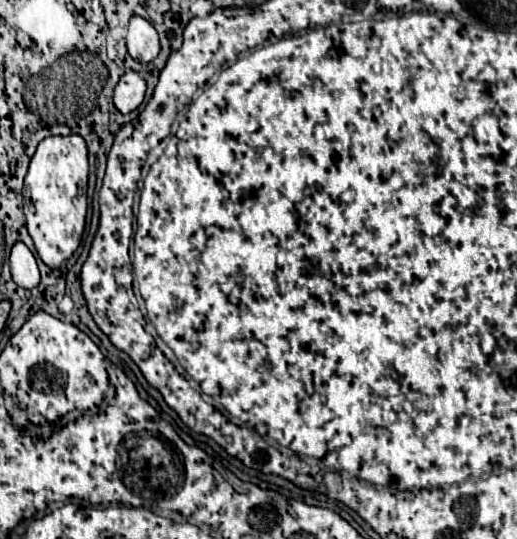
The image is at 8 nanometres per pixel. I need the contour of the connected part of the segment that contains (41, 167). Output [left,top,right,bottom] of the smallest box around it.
[23,136,88,268]

